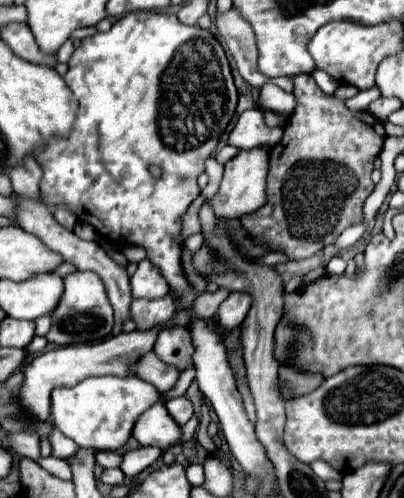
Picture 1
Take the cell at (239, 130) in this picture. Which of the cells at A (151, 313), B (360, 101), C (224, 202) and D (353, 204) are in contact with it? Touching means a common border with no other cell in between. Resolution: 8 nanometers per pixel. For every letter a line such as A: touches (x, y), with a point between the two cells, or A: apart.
A: apart
B: apart
C: touches (251, 148)
D: touches (281, 137)

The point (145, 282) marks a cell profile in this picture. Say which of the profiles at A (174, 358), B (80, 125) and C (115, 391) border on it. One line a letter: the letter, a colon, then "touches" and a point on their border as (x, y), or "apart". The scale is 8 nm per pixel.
A: apart
B: touches (160, 273)
C: apart

